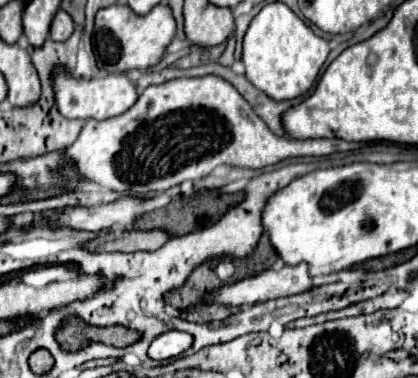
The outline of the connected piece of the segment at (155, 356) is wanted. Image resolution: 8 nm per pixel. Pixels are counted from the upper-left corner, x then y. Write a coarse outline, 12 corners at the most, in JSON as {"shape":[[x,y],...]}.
{"shape":[[170,330],[152,340],[148,356],[172,360],[192,346],[188,332]]}

